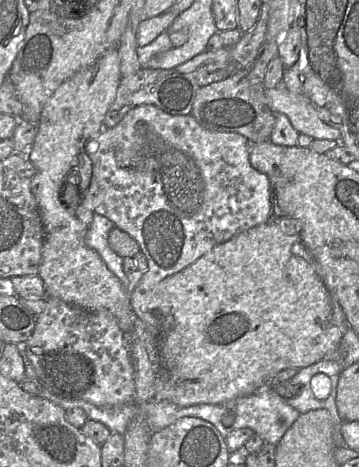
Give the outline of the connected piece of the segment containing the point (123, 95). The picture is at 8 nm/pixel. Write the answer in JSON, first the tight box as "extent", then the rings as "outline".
{"extent":[103,46,230,128],"outline":[[[224,46],[215,51],[206,50],[173,69],[151,69],[141,66],[136,73],[123,77],[115,100],[105,115],[103,128],[116,126],[130,110],[141,105],[153,105],[171,115],[190,114],[196,94],[200,89],[200,79],[228,65],[230,48]]]}

